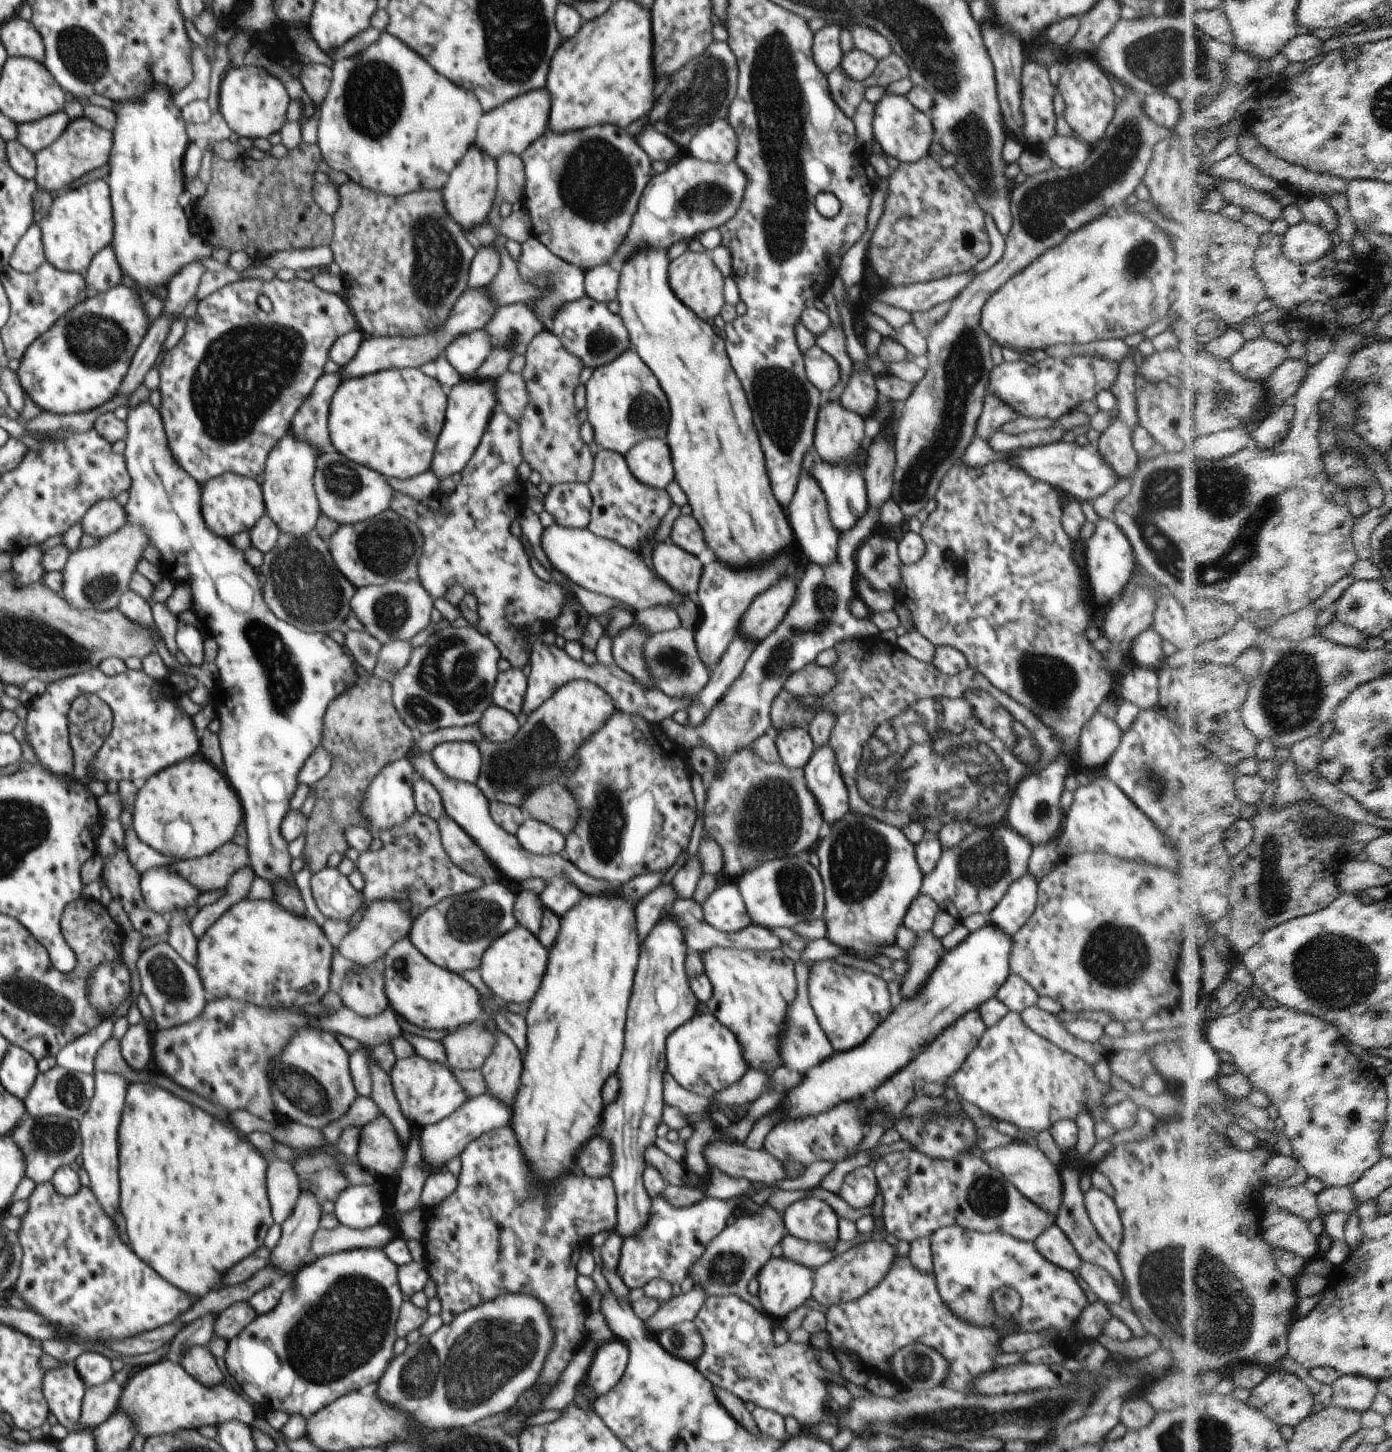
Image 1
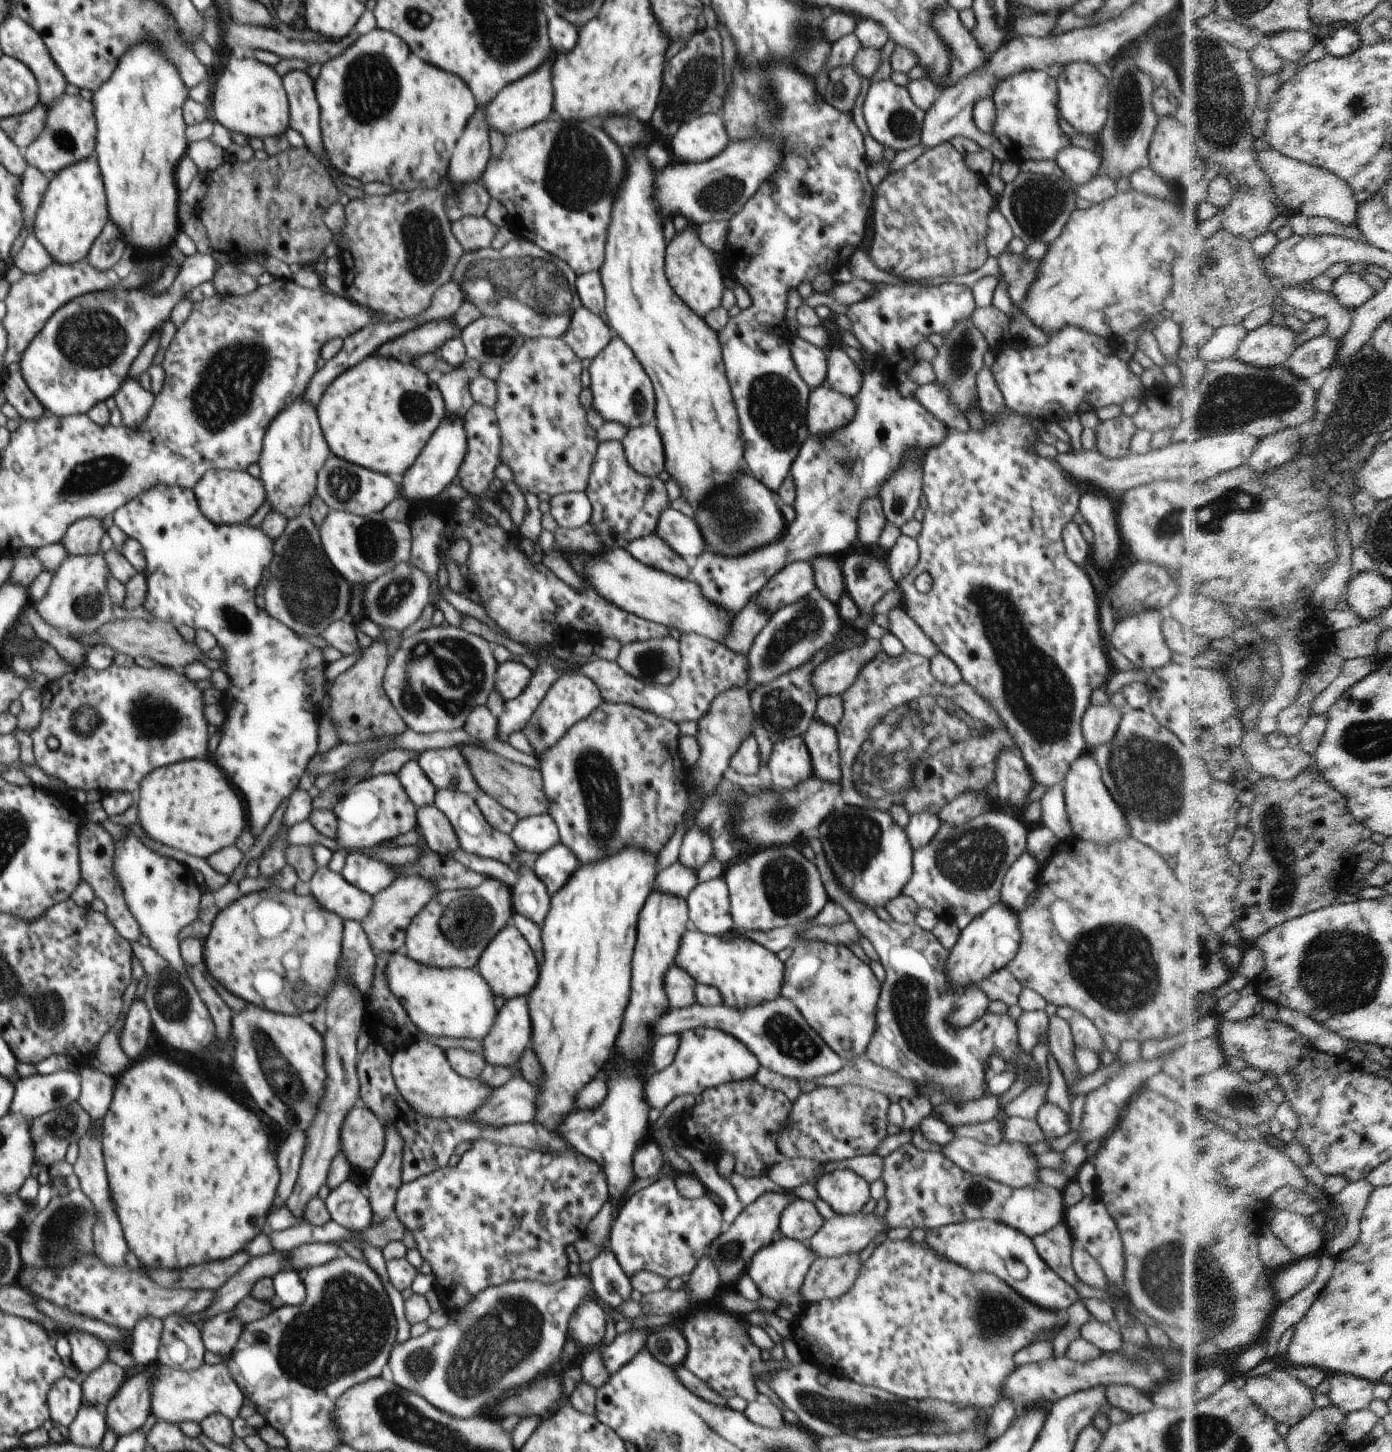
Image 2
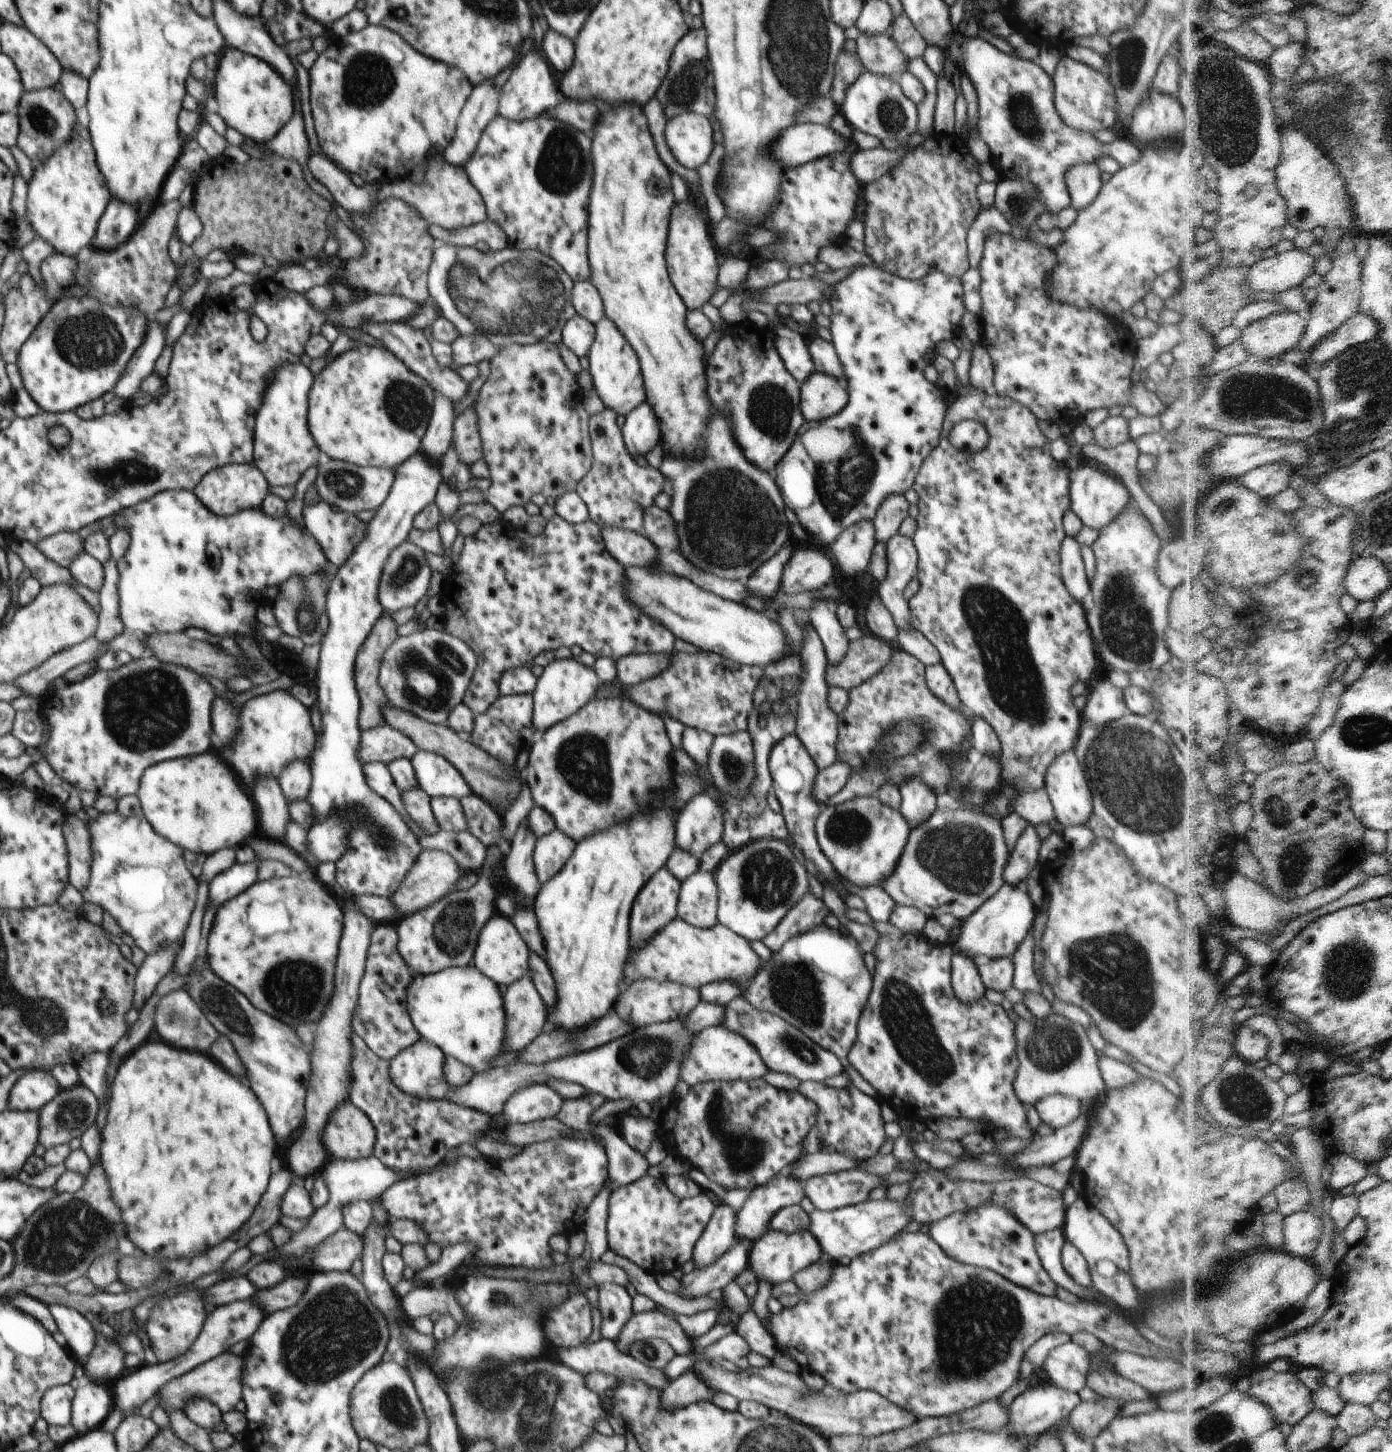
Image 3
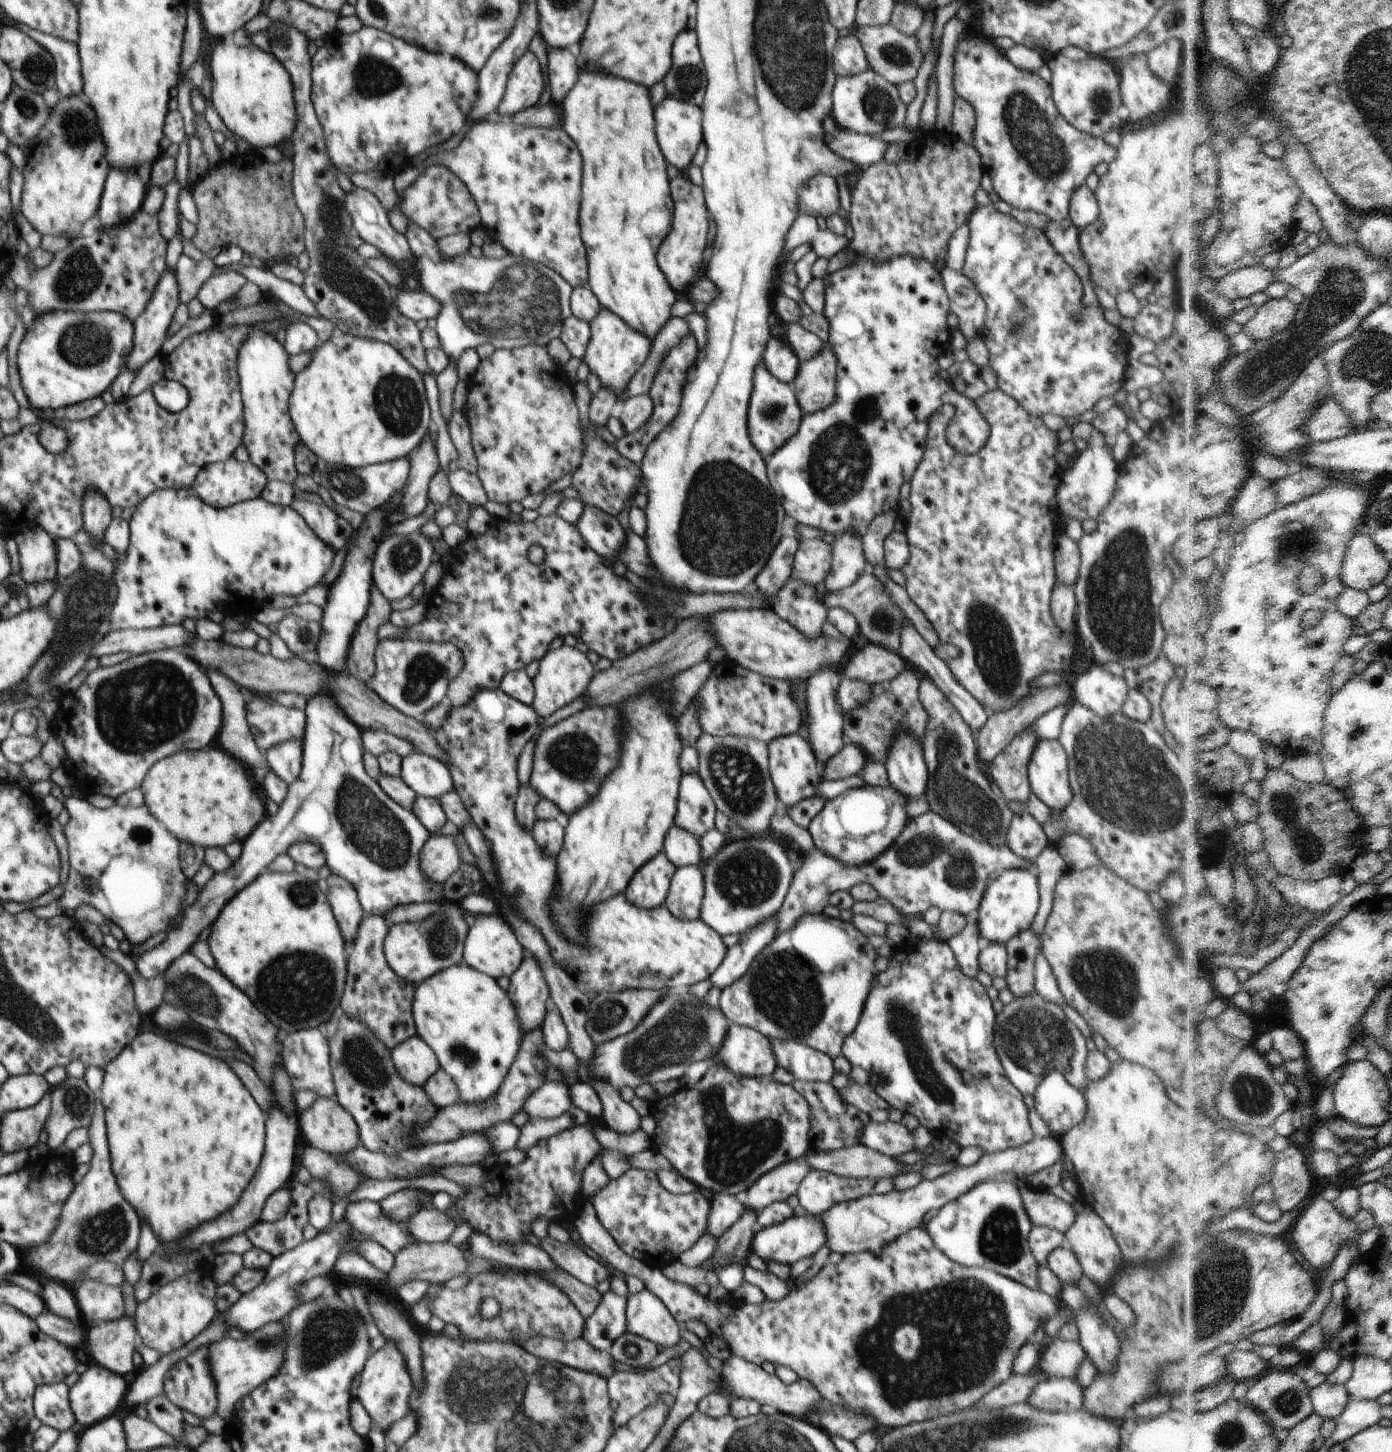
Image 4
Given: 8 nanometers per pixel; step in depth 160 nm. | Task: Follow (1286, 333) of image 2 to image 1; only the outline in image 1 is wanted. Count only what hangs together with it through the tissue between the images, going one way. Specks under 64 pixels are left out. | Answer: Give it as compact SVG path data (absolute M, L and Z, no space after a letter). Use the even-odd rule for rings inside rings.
M1265 336L1248 341L1232 358L1235 371L1251 381L1264 383L1289 359L1289 347Z

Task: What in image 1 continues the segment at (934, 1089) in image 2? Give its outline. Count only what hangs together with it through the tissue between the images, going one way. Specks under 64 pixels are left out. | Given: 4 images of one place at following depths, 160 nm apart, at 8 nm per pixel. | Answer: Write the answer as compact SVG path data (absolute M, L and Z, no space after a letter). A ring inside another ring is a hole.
M932 932L918 935L916 946L909 950L910 970L900 983L901 996L911 997L919 993L928 975L935 969L937 962L944 956L945 948Z

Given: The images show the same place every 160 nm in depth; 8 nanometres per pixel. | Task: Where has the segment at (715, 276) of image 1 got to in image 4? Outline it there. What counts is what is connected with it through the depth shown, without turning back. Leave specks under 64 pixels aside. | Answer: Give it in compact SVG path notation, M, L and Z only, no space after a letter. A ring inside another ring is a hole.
M674 178L670 182L672 188L672 198L674 198L674 222L672 230L662 242L658 250L658 266L666 274L670 286L674 290L682 290L688 284L692 284L700 272L702 258L704 258L704 248L706 248L706 238L708 238L708 210L704 206L704 196L702 188L690 184L686 178ZM670 250L670 252L668 252Z

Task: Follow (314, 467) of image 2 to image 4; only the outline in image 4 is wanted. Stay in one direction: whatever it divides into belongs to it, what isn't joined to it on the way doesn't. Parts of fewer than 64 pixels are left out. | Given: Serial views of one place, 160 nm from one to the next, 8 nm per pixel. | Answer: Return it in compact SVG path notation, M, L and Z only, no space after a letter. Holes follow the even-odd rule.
M253 326L240 347L237 373L245 422L242 443L249 452L250 461L268 480L284 481L292 485L299 475L295 465L295 446L302 442L289 413L289 398L296 372L289 365L289 360L289 352L274 336L261 326Z

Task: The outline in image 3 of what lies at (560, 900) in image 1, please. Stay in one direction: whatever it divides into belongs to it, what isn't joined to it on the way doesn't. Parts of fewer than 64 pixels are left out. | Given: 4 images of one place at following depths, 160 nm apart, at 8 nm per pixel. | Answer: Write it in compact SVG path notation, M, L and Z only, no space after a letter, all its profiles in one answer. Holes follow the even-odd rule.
M554 829L550 834L540 837L533 850L533 865L540 884L548 882L572 856L576 843L563 832Z

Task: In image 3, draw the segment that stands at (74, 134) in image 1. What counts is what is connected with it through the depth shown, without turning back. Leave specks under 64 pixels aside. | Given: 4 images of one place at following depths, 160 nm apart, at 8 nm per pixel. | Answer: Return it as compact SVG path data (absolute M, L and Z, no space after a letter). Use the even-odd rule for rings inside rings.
M54 87L24 92L16 112L19 114L16 146L20 147L34 164L43 163L64 147L65 143L69 142L77 122L82 122L71 102Z

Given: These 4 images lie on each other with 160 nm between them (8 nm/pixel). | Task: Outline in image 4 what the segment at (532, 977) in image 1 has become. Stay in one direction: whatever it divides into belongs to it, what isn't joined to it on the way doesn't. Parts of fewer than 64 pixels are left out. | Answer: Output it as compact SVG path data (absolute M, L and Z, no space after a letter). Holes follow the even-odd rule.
M499 911L476 917L464 943L463 960L465 964L498 980L502 976L510 978L520 968L525 956L526 952L519 938Z

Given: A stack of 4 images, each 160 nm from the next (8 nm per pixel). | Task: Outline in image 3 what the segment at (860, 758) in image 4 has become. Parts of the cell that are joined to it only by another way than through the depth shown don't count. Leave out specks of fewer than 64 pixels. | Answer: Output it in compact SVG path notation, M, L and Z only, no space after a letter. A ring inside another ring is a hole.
M840 760L828 768L819 770L814 781L813 796L820 808L826 806L825 802L845 787L850 773L850 766Z

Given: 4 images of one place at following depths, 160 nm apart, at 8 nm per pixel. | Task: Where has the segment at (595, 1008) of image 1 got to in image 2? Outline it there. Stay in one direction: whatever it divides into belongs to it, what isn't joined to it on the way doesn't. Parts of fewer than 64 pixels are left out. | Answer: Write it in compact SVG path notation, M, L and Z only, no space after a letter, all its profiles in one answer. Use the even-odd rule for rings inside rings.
M626 846L620 852L610 855L607 859L602 859L595 863L580 865L574 876L568 880L568 884L564 886L564 890L560 890L558 894L554 894L552 904L550 904L550 912L546 916L544 926L541 926L541 937L543 942L544 962L539 966L538 982L527 996L528 1006L530 1006L530 1018L532 1018L532 1042L534 1042L534 1052L538 1056L538 1062L542 1066L542 1082L536 1084L538 1088L538 1112L534 1116L534 1122L538 1122L540 1126L546 1126L550 1130L554 1130L564 1116L568 1116L574 1108L576 1108L576 1096L578 1092L592 1080L596 1078L606 1062L610 1060L612 1052L614 1052L614 1044L620 1032L620 1024L622 1024L622 1016L630 998L630 962L632 962L632 952L634 952L634 942L636 942L636 922L638 916L648 895L653 890L653 884L657 876L657 856L651 855L648 851L641 851L639 848Z

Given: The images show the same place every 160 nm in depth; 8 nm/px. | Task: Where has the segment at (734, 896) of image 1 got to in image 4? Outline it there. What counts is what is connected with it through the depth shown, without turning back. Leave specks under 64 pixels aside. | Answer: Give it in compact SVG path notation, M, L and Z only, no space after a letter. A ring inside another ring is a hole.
M699 865L678 867L672 875L664 906L679 919L699 918L705 892L704 873Z

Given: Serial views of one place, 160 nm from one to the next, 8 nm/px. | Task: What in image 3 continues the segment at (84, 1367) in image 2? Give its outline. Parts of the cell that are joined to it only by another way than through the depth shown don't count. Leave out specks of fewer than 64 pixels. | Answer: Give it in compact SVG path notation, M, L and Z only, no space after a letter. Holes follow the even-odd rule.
M49 1305L51 1316L57 1324L57 1330L66 1338L66 1348L76 1362L84 1362L95 1349L96 1330L90 1322L76 1310L62 1306Z

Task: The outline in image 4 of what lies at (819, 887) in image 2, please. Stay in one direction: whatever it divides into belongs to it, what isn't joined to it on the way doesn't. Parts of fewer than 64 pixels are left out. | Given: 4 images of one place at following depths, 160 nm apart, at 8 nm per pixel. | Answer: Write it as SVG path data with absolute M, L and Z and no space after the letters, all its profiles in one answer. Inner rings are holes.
M770 838L729 839L708 862L702 863L705 895L702 899L700 920L722 936L744 934L756 925L774 917L780 910L793 881L795 865L788 859L784 848Z

